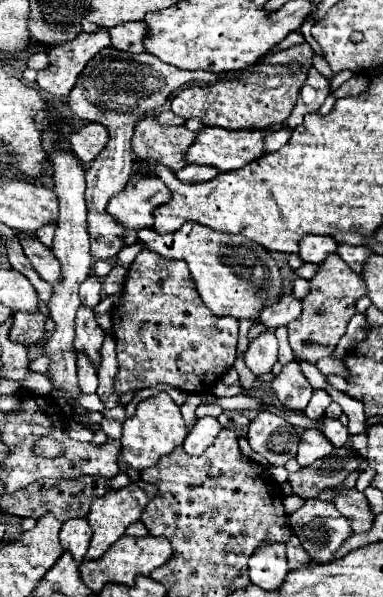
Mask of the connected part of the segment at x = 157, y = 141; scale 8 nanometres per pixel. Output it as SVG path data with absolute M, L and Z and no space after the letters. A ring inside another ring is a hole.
M149 116L135 126L131 146L137 158L155 160L171 172L179 172L187 166L183 152L187 152L195 136L197 132L191 132L185 126L161 126L153 116Z

